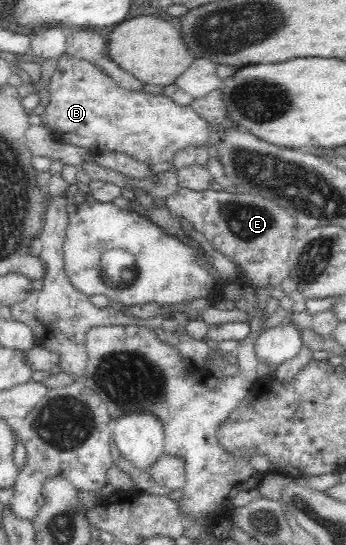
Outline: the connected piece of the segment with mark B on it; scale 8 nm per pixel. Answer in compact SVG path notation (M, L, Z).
M62 55L50 77L50 100L40 115L40 125L52 128L62 143L84 147L94 155L101 152L126 153L150 164L168 161L186 146L204 144L209 149L208 123L192 106L181 106L165 95L131 91L116 84L92 61Z

